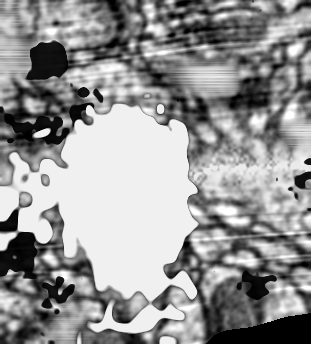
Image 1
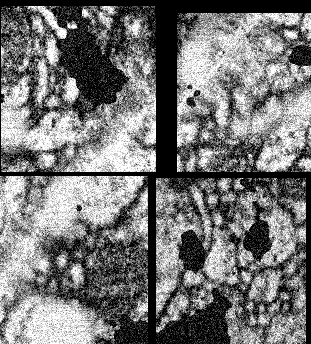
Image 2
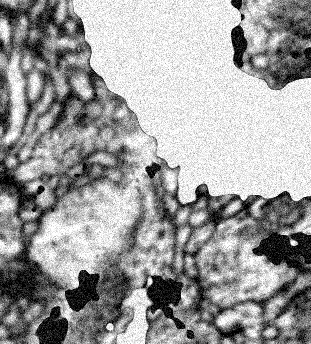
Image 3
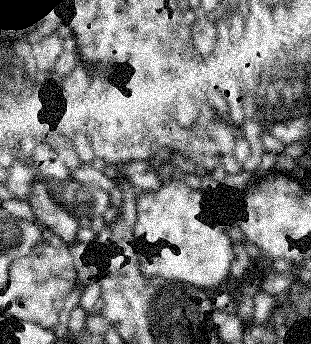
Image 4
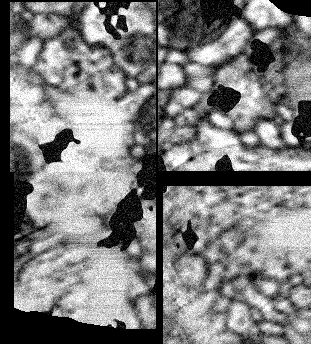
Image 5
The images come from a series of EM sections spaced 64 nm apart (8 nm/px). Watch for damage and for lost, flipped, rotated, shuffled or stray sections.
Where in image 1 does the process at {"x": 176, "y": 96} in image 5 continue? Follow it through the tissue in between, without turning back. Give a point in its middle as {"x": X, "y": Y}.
{"x": 234, "y": 216}

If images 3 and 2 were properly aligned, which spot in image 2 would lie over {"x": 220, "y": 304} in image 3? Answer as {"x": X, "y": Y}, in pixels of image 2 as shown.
{"x": 250, "y": 272}

